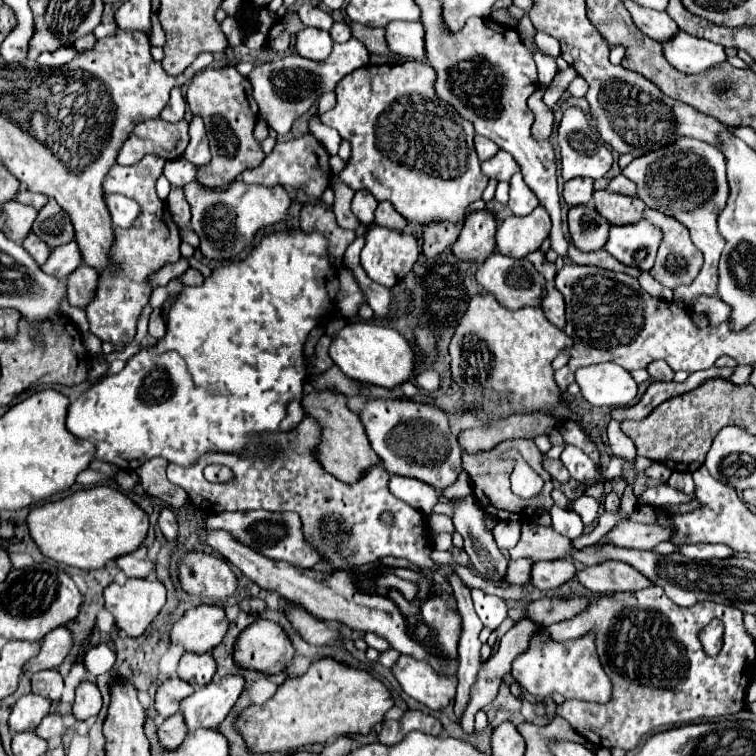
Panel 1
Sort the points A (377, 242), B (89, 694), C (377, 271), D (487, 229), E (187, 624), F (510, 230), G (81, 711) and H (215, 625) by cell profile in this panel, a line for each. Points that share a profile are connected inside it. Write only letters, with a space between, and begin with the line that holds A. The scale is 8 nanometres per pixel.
A C
B G
D
E H
F

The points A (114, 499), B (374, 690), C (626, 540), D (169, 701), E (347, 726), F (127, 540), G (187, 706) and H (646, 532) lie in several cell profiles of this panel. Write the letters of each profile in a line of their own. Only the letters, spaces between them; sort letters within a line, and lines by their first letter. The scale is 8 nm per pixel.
A F
B E
C H
D
G

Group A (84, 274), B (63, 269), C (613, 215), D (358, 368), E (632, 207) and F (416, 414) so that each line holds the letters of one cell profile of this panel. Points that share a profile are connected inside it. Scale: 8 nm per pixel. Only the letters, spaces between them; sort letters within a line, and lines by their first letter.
A
B
C E
D
F

